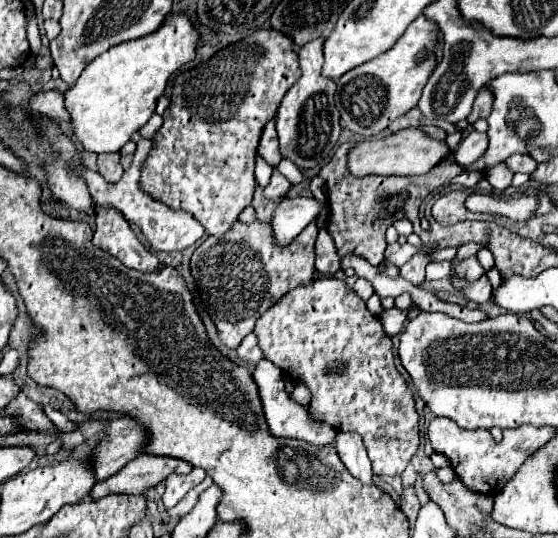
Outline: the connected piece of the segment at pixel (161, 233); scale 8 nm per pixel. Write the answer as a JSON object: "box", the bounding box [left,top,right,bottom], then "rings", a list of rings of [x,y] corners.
{"box":[85,139,205,251],"rings":[[[141,139],[141,141],[137,143],[137,151],[133,153],[131,167],[123,173],[123,177],[121,177],[121,181],[119,181],[119,193],[117,193],[117,183],[109,183],[109,181],[105,181],[99,173],[87,169],[85,179],[87,179],[87,183],[89,183],[89,191],[91,191],[91,195],[93,195],[93,199],[95,199],[97,205],[101,205],[101,207],[115,207],[115,209],[119,209],[119,211],[125,215],[125,219],[127,219],[129,223],[139,225],[141,231],[145,233],[147,241],[151,243],[151,247],[153,247],[155,251],[179,251],[179,249],[187,249],[189,245],[193,245],[195,241],[199,241],[201,235],[205,233],[205,229],[201,227],[201,223],[199,223],[191,213],[187,213],[187,211],[171,209],[171,207],[167,207],[165,203],[155,201],[155,199],[153,199],[149,193],[145,193],[145,191],[141,189],[141,185],[139,185],[141,167],[143,167],[143,163],[145,163],[151,147],[153,147],[153,139]]]}

